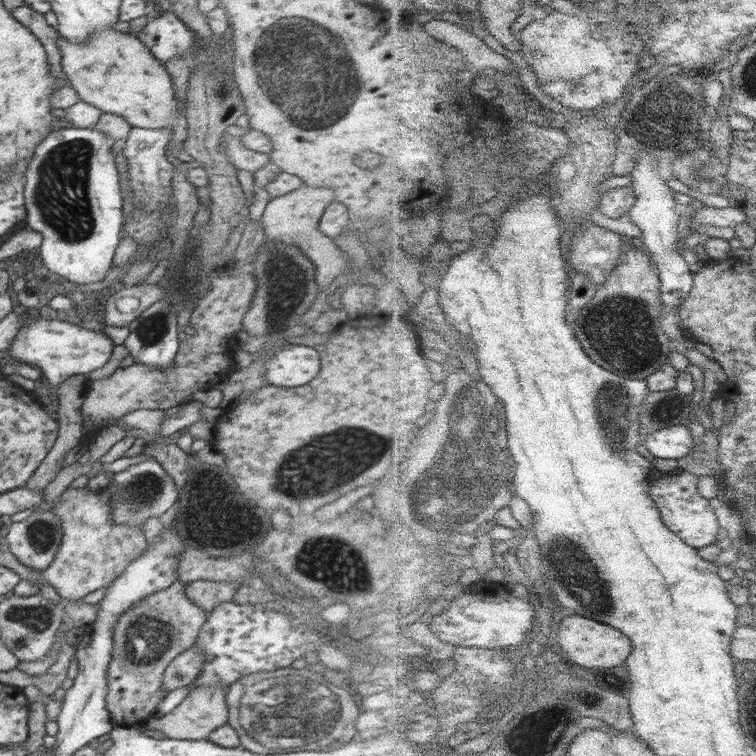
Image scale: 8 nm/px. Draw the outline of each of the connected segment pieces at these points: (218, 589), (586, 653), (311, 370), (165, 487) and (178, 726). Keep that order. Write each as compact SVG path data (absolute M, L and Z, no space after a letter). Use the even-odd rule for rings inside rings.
M219 578L212 581L196 580L187 583L186 597L194 605L209 613L220 603L232 601L239 589L240 585L236 582L222 581Z
M575 612L564 618L557 639L575 663L588 668L614 668L626 665L635 651L634 642L622 630Z
M290 346L276 351L274 356L264 362L264 375L270 385L274 386L304 386L316 378L320 372L318 352L308 346Z
M154 457L134 464L128 469L114 473L112 480L104 489L111 498L113 520L118 525L132 525L142 528L142 523L150 516L164 518L168 510L178 500L180 489L173 478L154 460Z
M219 684L200 685L194 687L182 702L164 717L152 717L138 724L141 730L159 730L168 739L180 740L202 740L207 739L210 732L215 731L219 726L227 724L229 711L225 702L226 690L219 687Z

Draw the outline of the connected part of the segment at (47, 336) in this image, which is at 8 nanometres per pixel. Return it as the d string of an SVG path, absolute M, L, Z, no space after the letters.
M28 312L23 317L23 327L7 348L6 362L15 360L40 369L43 376L53 386L64 382L72 375L88 375L102 368L110 356L115 344L104 332L95 332L70 321L55 317L41 317L35 312Z

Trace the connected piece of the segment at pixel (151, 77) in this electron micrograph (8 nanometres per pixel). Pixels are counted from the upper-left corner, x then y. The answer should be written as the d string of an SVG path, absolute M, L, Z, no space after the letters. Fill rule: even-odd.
M114 29L96 31L87 41L75 43L64 37L57 38L57 45L61 52L61 67L68 78L69 86L77 93L80 100L98 108L102 113L122 116L131 127L151 130L168 128L174 132L177 119L181 112L170 75L162 67L149 48L134 35L122 33Z

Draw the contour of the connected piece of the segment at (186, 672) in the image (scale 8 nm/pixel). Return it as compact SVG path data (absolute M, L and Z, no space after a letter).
M196 645L178 653L164 671L163 690L170 692L194 682L202 672L204 661L204 655L196 648Z

